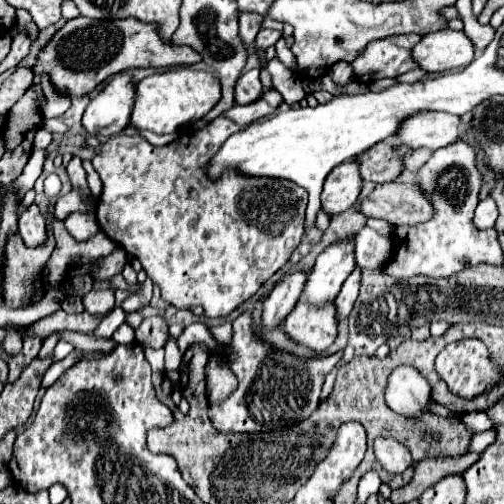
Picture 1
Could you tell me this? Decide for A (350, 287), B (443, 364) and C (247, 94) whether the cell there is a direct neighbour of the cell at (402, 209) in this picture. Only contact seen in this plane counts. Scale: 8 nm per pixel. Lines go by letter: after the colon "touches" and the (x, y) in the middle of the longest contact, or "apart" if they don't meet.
A: apart
B: apart
C: apart

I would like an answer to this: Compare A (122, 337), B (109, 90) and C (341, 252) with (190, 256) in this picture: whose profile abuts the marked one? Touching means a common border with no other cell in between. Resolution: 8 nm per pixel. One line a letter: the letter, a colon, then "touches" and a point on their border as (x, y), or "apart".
A: apart
B: touches (115, 134)
C: apart

